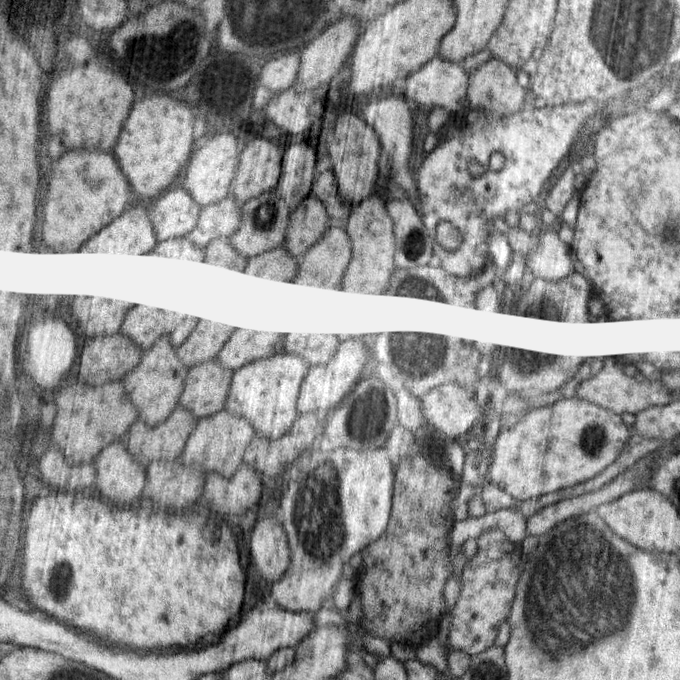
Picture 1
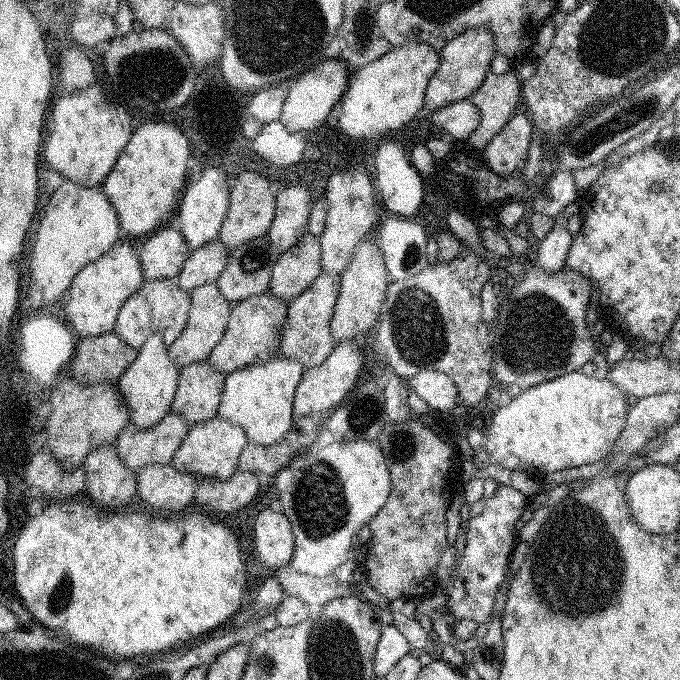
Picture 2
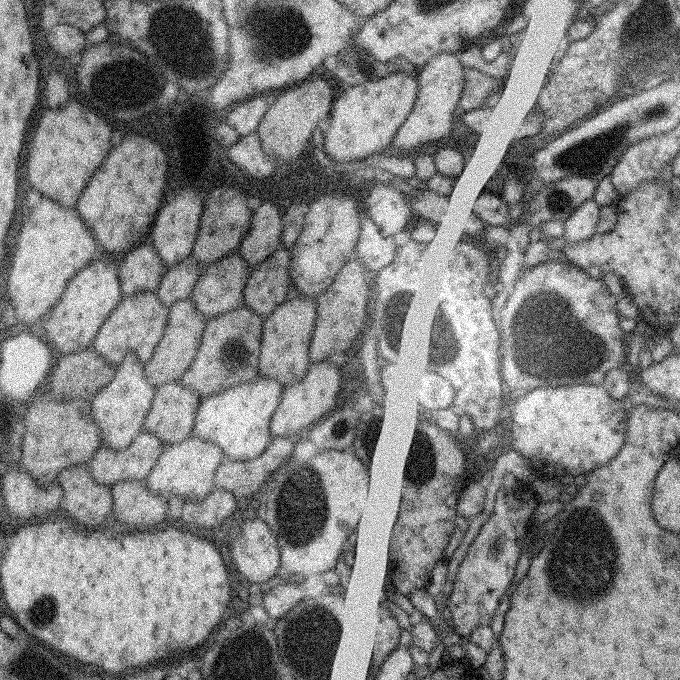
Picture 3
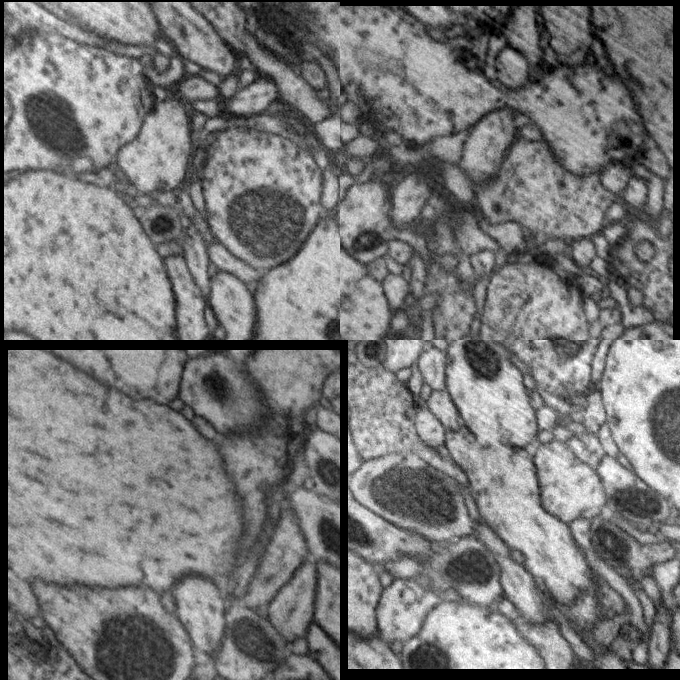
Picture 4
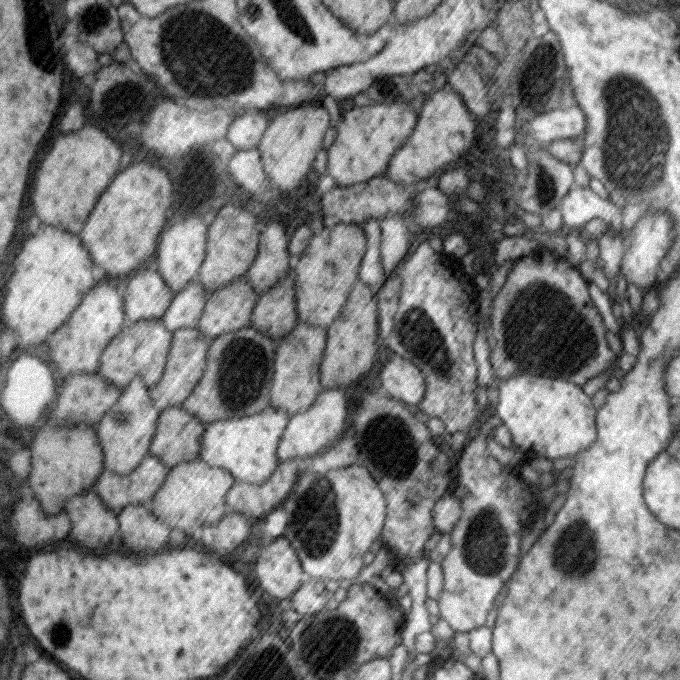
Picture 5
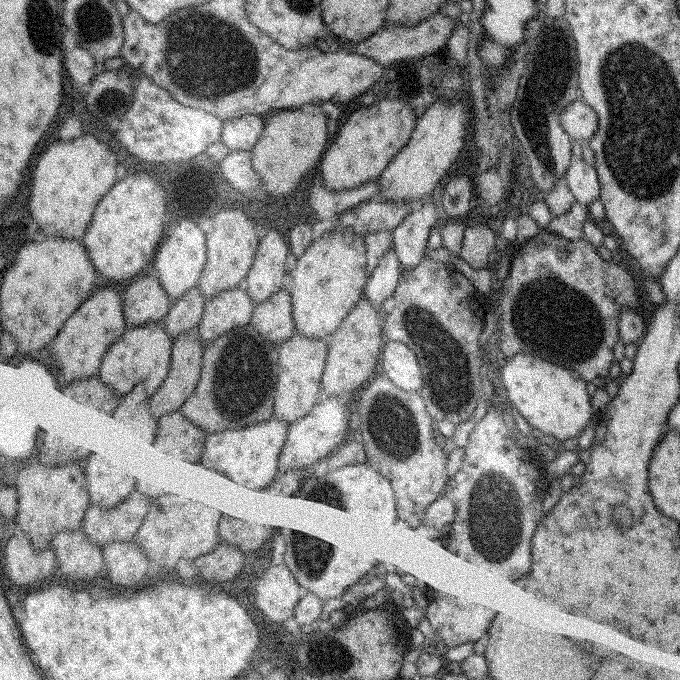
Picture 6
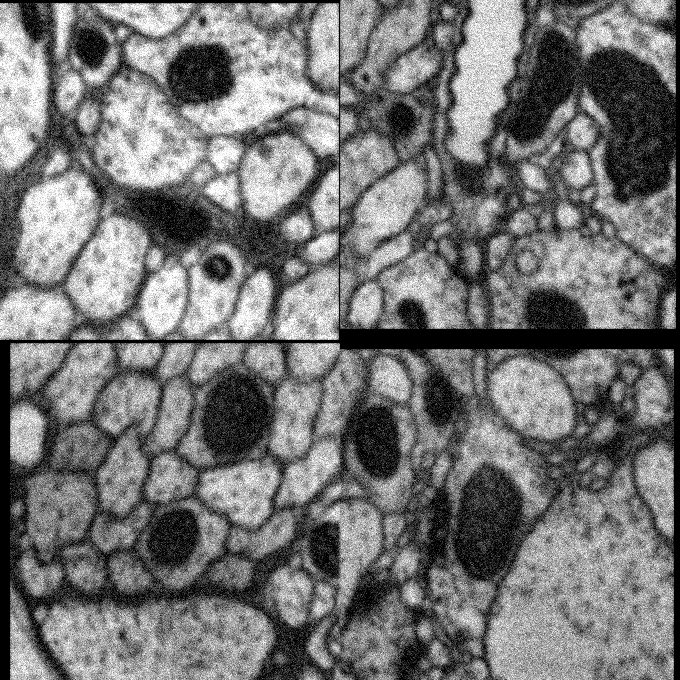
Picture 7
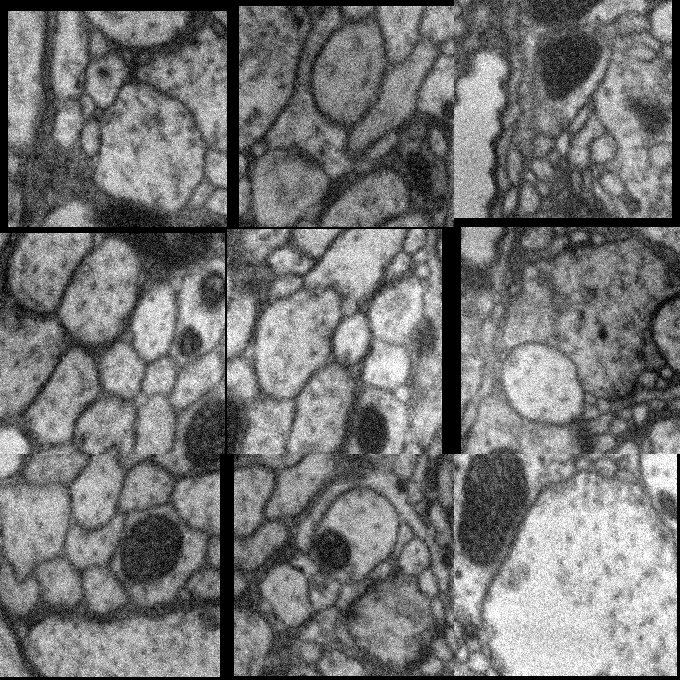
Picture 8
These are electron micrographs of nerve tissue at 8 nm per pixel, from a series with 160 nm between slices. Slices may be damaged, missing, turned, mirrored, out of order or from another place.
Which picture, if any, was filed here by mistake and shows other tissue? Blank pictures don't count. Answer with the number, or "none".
4

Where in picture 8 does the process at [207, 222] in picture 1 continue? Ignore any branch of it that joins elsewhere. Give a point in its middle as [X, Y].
[161, 377]

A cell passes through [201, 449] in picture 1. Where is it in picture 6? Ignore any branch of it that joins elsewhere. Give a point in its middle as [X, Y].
[179, 526]

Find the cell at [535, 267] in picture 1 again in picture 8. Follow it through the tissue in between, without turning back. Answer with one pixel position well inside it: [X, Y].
[579, 157]

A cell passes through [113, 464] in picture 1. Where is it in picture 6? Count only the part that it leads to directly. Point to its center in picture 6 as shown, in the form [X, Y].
[81, 561]

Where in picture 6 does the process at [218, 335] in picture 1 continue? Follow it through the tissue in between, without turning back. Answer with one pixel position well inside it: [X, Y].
[188, 351]

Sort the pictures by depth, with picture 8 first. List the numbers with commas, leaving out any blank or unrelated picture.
8, 7, 6, 5, 3, 2, 1

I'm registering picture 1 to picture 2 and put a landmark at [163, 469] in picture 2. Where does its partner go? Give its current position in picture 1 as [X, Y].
[161, 487]

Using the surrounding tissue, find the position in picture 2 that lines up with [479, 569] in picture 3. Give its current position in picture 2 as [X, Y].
[470, 566]

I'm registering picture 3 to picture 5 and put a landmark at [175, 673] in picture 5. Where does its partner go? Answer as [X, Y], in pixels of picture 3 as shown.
[156, 668]

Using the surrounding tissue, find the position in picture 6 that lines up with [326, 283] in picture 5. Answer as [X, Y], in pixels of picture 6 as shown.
[331, 272]

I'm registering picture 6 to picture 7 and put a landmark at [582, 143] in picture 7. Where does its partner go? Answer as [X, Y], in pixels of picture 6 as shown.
[592, 143]

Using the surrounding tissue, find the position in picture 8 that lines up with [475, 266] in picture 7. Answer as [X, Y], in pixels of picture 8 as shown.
[486, 278]

